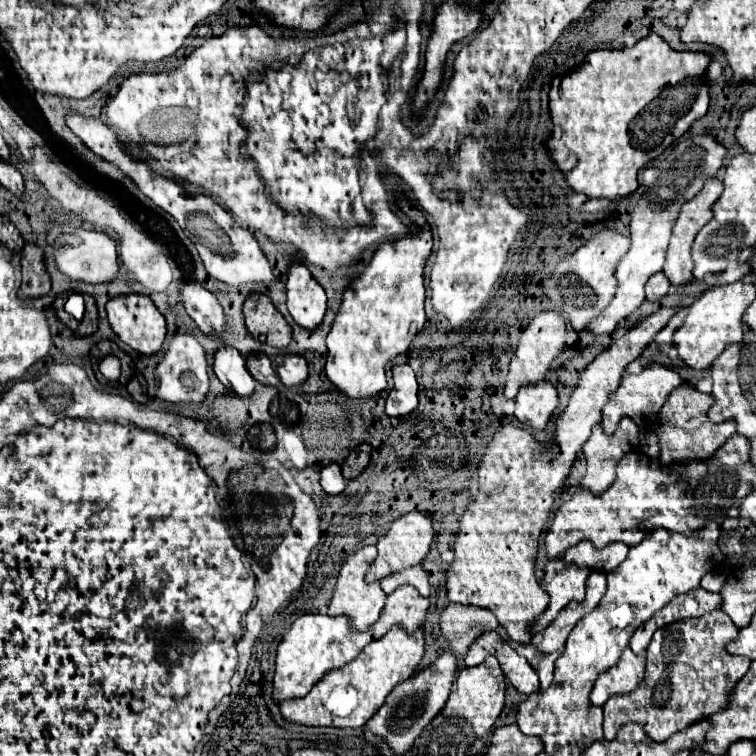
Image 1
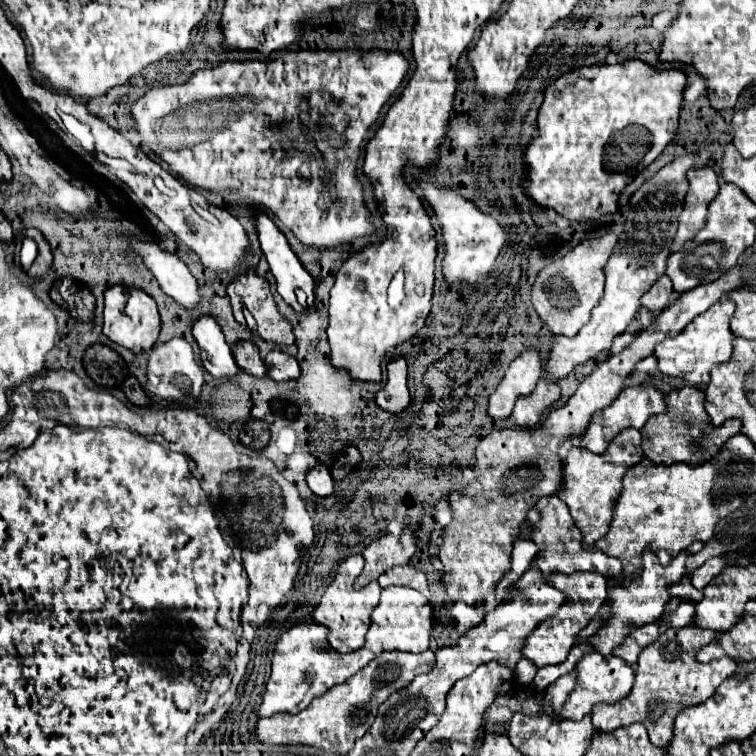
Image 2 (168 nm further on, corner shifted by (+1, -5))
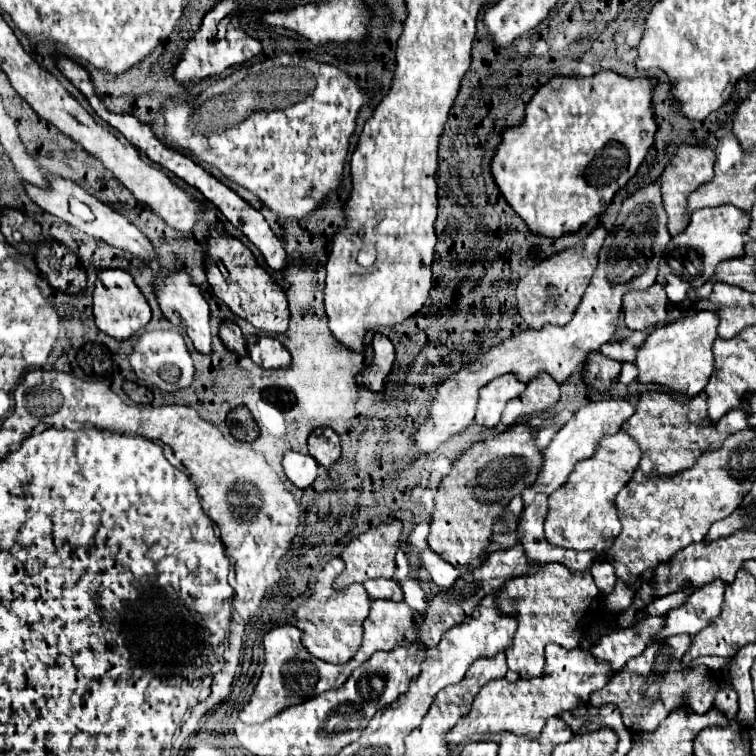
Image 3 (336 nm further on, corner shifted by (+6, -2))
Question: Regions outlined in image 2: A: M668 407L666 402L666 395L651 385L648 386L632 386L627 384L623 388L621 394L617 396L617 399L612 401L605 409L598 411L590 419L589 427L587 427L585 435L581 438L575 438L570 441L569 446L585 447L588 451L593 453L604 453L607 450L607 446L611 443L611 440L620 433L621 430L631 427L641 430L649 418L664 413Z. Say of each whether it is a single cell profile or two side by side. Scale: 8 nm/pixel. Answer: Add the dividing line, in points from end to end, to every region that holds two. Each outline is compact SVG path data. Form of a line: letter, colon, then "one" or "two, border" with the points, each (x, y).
A: one

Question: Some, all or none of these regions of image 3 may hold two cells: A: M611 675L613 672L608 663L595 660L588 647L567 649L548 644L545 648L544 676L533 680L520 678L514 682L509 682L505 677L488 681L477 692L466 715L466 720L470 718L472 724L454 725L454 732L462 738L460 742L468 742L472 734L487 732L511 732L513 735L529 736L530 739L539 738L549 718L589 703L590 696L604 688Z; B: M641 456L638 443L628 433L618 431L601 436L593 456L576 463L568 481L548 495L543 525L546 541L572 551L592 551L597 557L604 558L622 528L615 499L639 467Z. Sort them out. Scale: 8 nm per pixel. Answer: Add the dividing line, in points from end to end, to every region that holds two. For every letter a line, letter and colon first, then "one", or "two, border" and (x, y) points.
A: one
B: one

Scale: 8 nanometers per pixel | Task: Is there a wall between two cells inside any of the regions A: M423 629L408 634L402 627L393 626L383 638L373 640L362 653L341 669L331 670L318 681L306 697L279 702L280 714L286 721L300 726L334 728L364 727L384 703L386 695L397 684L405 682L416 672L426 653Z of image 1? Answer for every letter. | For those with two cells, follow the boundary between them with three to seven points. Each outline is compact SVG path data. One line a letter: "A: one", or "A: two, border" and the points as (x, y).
A: one

